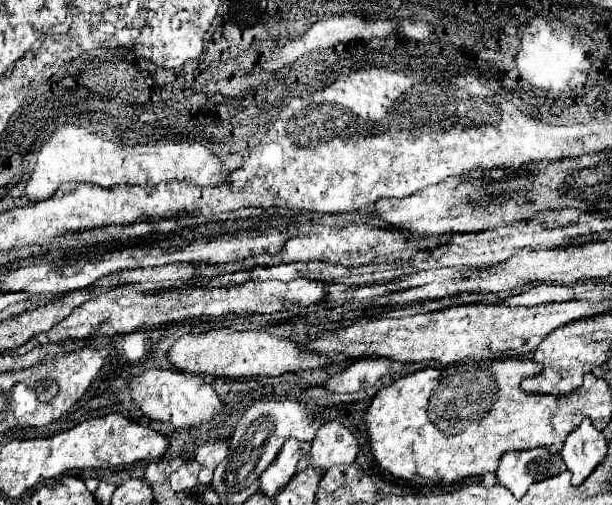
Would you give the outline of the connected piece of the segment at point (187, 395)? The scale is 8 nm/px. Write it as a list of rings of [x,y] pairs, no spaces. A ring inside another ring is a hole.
[[[151,369],[129,381],[133,401],[139,405],[141,413],[155,421],[169,421],[175,427],[197,427],[211,421],[211,417],[221,411],[221,401],[215,389],[205,381],[203,375],[169,371],[169,369]]]

